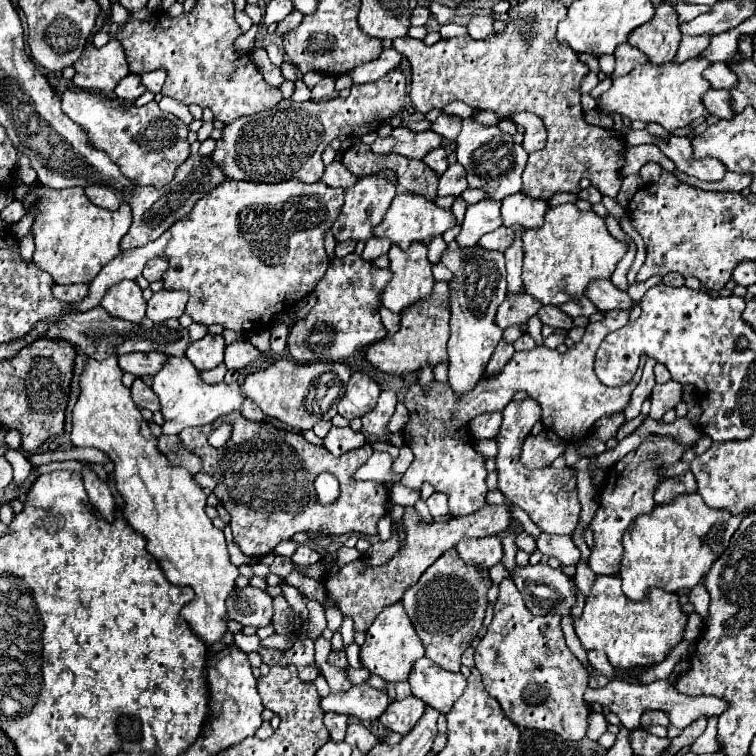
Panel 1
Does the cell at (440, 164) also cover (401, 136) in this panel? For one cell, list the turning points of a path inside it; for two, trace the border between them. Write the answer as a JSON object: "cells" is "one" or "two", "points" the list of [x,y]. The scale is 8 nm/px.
{"cells":"two","points":[[423,160],[427,153],[430,153],[433,149],[436,149],[437,147],[443,145]]}

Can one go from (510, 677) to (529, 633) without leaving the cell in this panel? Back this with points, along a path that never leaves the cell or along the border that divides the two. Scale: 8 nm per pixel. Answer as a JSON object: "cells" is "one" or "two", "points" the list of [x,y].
{"cells":"one","points":[[514,677],[511,666]]}

